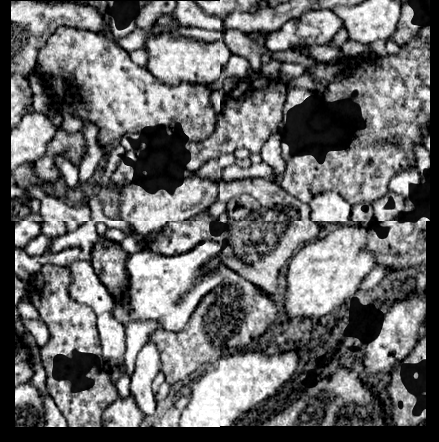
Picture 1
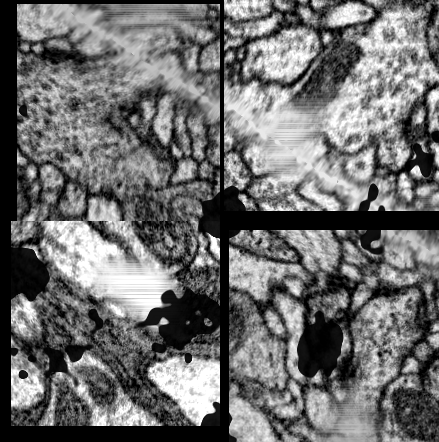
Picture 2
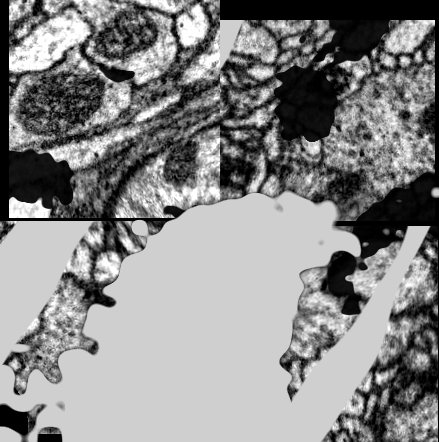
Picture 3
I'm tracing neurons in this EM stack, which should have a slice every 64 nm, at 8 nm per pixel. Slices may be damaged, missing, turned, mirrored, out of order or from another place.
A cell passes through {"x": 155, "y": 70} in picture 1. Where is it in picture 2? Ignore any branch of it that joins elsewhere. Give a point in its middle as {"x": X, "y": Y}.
{"x": 286, "y": 54}

